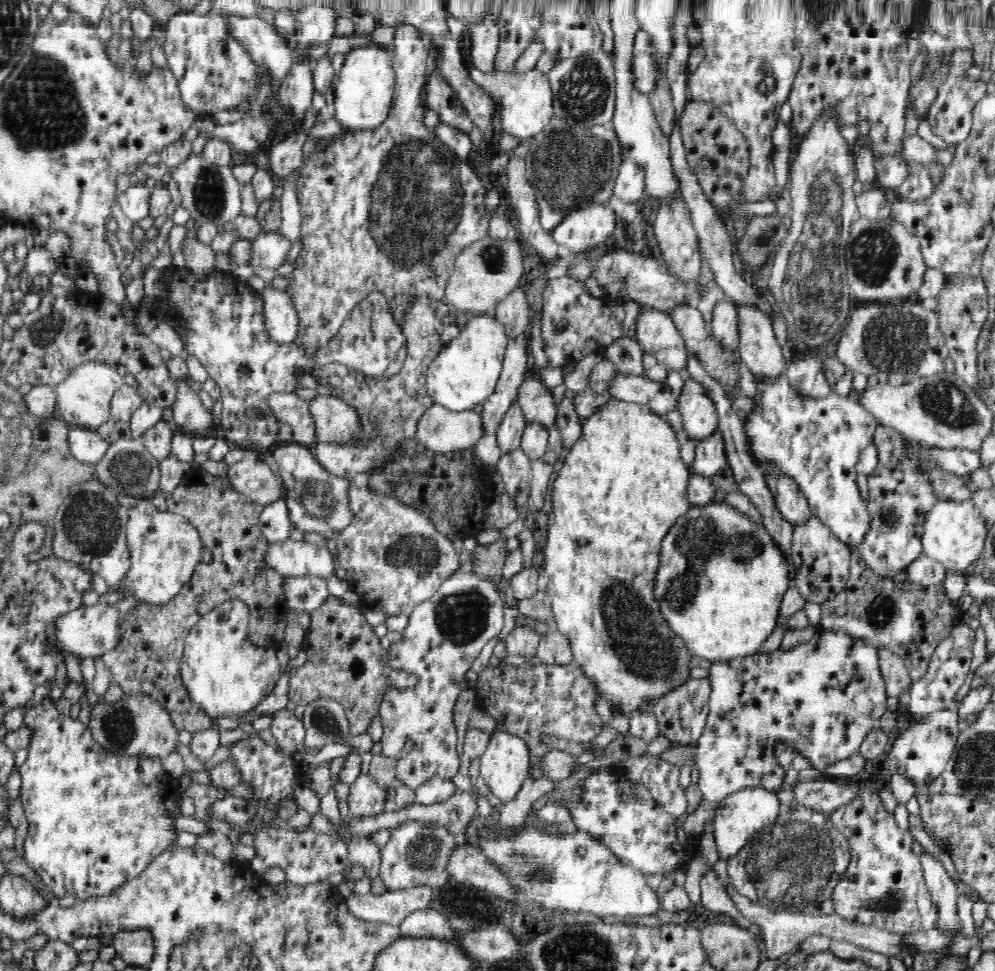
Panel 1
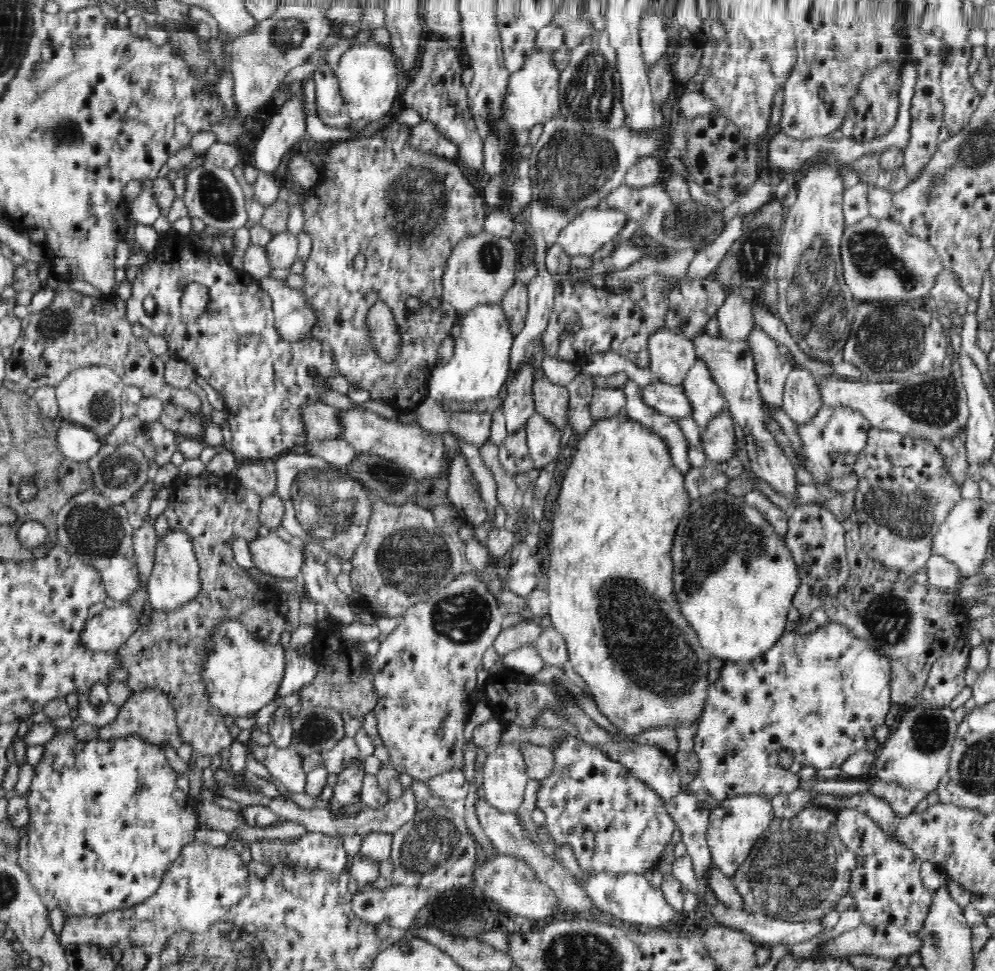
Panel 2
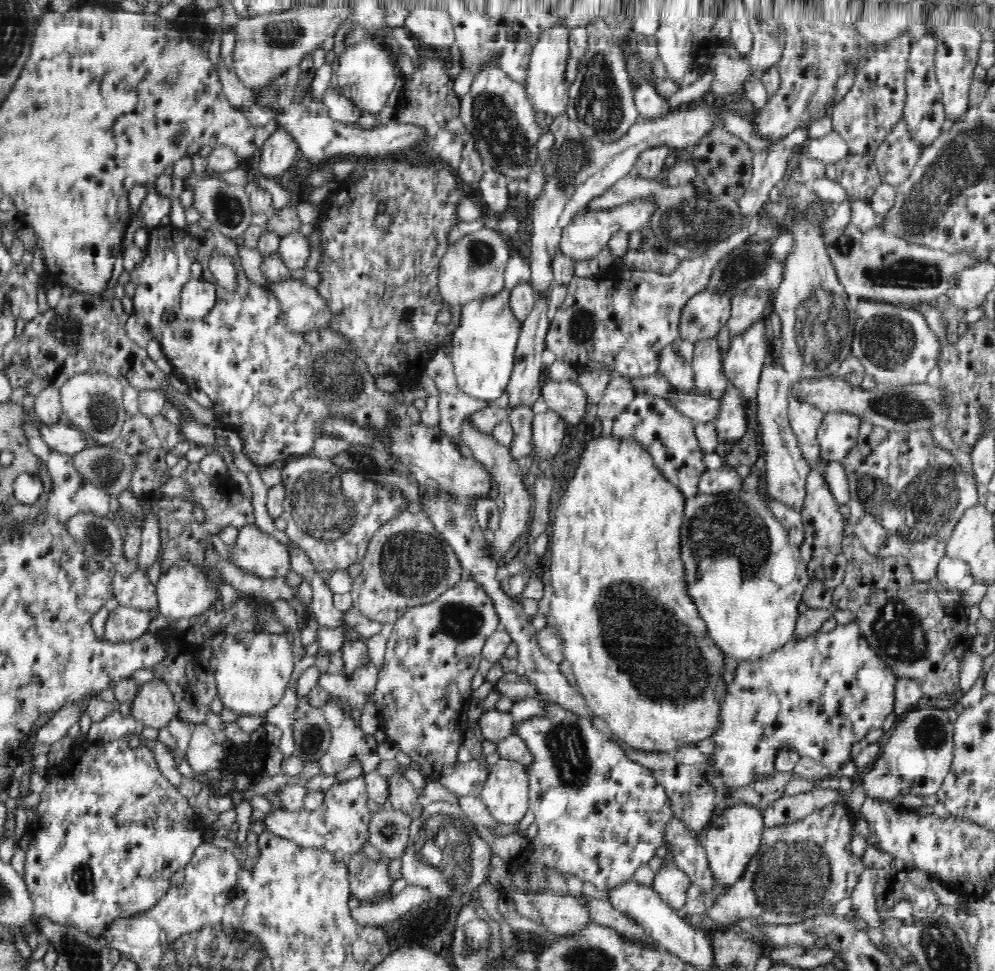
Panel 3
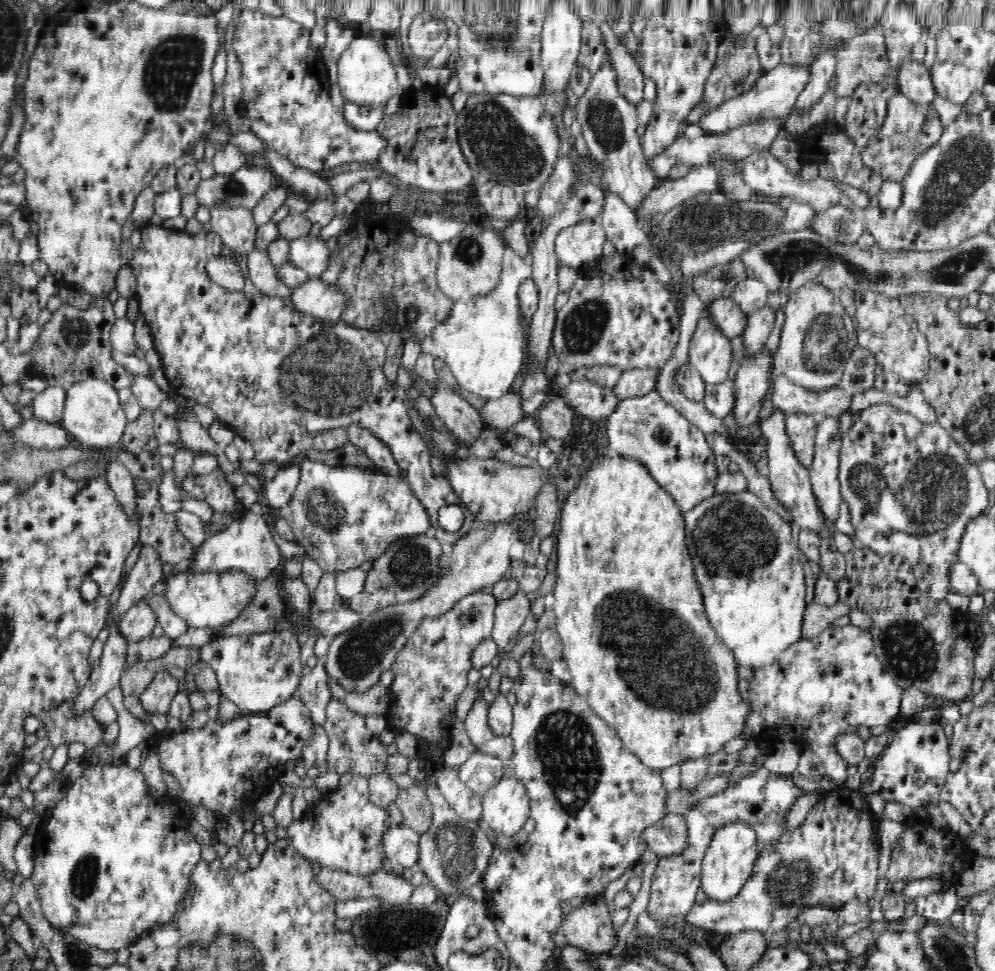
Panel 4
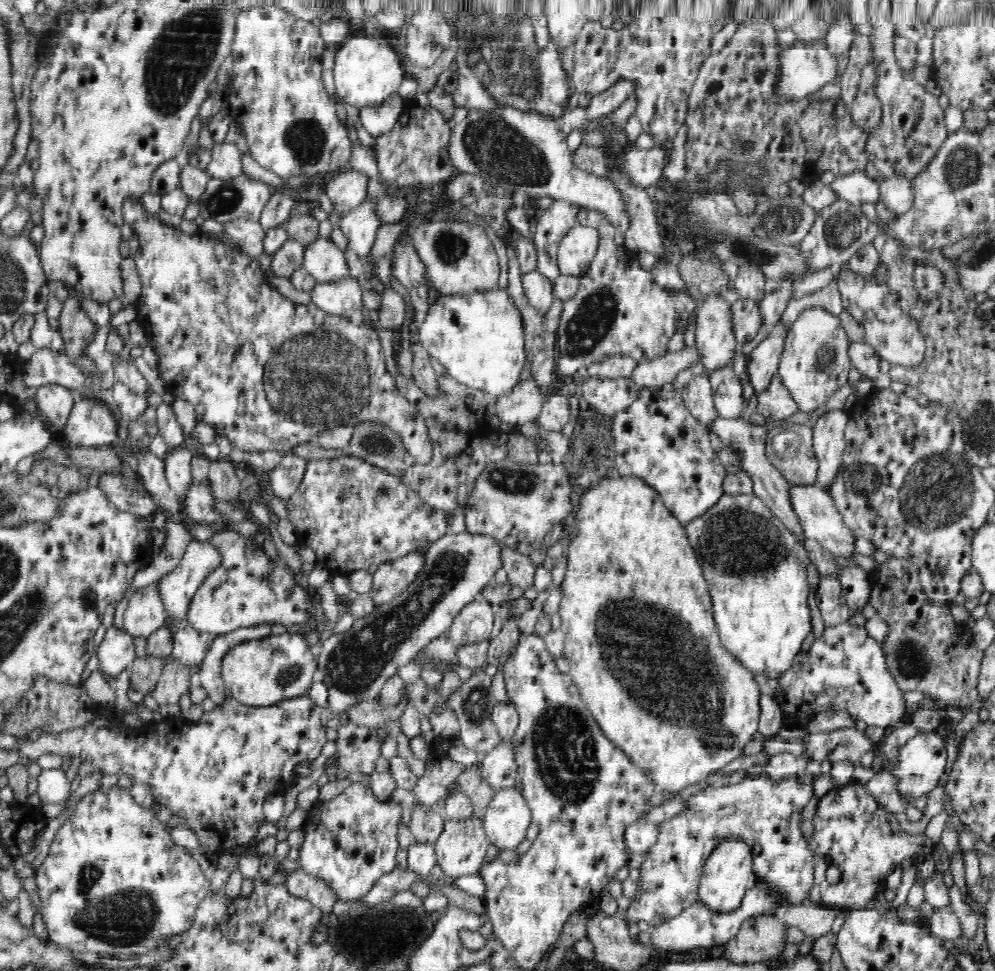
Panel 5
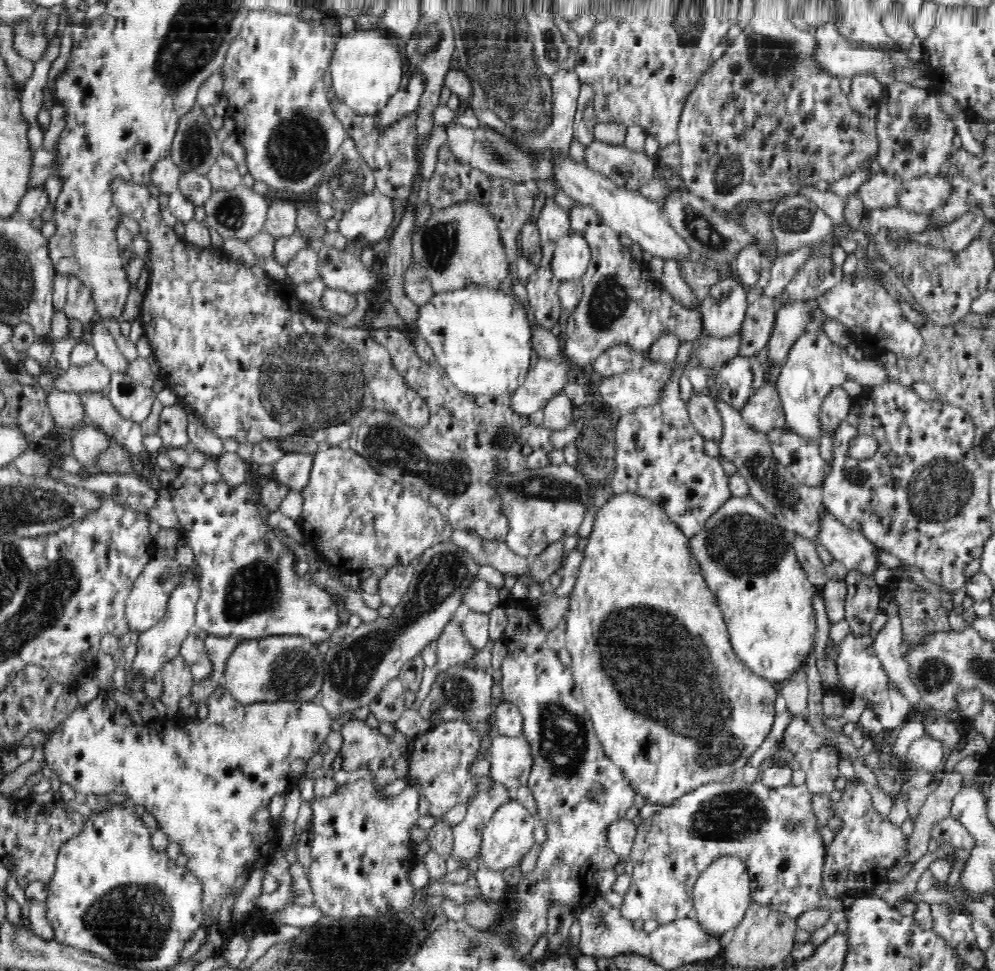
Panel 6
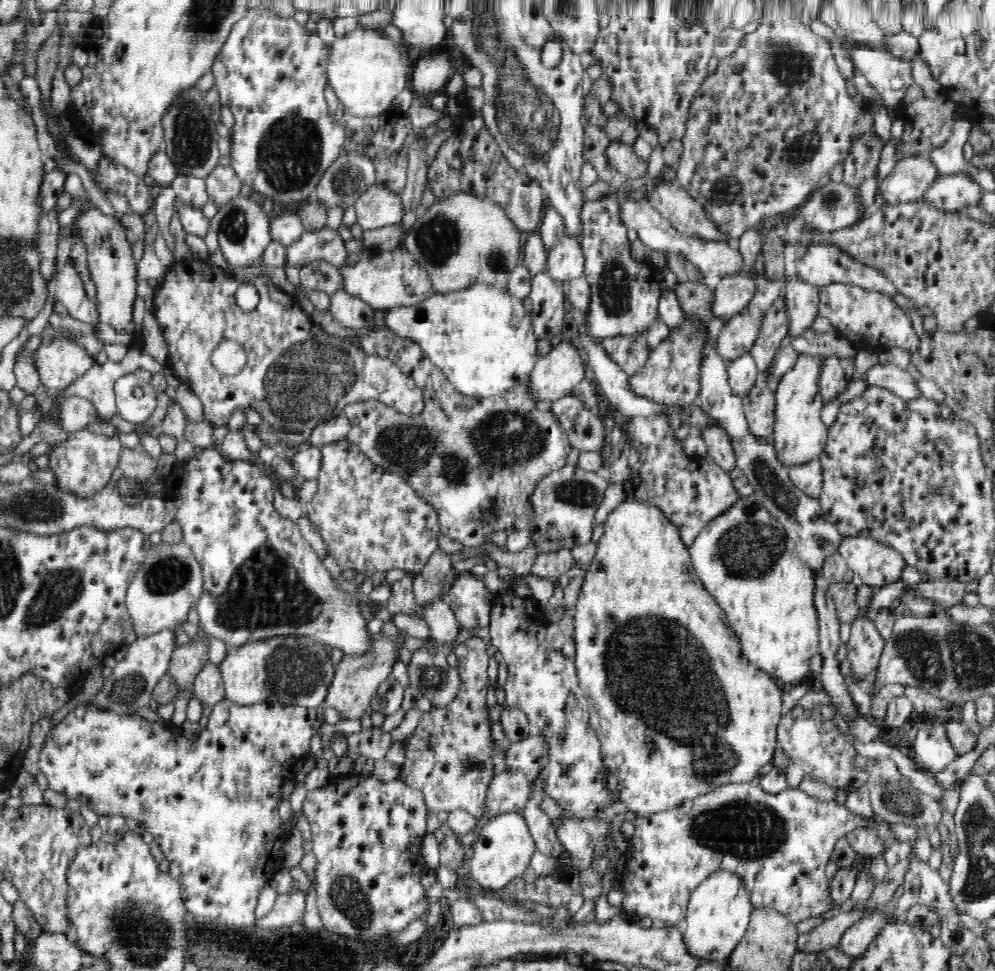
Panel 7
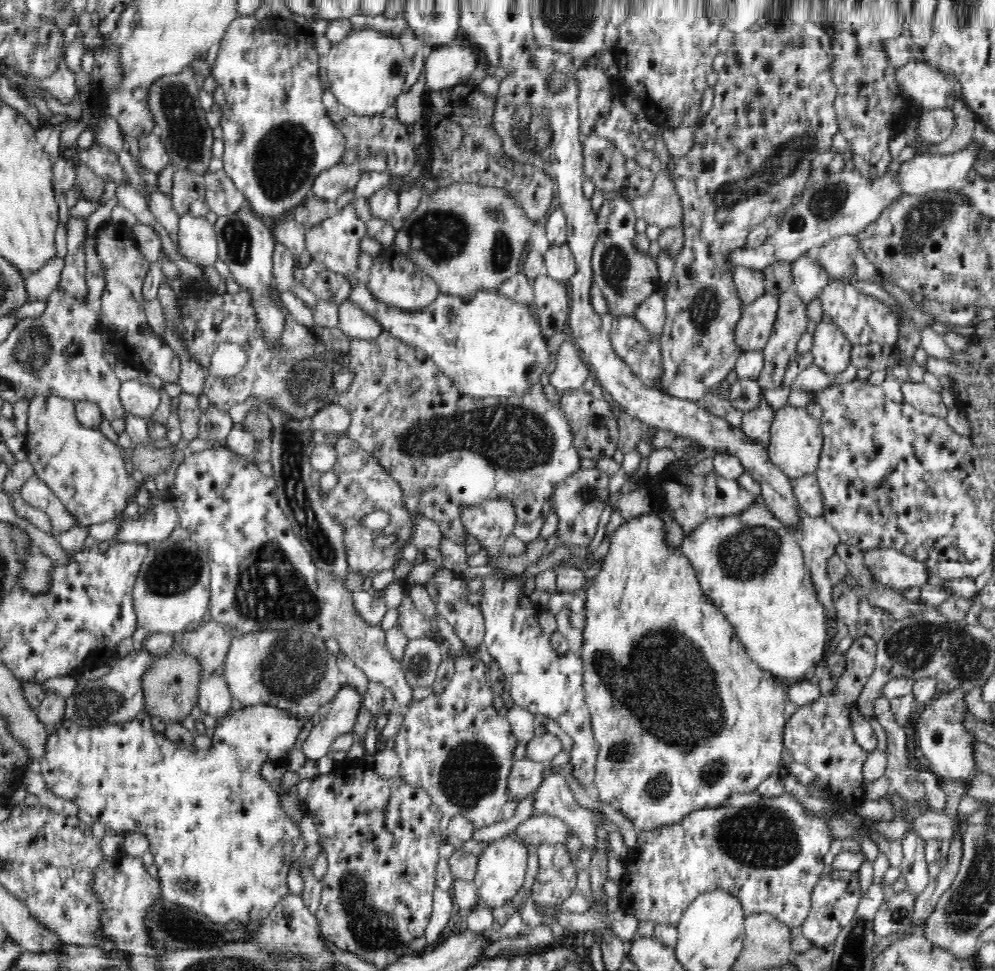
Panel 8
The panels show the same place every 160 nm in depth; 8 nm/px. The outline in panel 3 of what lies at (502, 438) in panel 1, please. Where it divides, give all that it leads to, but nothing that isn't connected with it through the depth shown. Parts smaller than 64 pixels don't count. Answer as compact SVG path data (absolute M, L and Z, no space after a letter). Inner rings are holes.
M539 298L535 302L535 307L528 314L526 322L522 322L519 332L517 347L515 351L515 364L512 374L506 386L506 394L508 394L508 412L516 411L517 409L532 409L536 404L536 400L540 400L541 386L540 376L544 372L542 354L546 348L545 336L548 332L548 299Z

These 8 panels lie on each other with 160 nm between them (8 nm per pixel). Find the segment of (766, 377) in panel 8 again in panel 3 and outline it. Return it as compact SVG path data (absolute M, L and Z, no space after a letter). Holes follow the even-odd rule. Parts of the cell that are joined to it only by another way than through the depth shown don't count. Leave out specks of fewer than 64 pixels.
M704 288L693 294L681 308L680 337L691 344L712 339L729 317L731 296Z

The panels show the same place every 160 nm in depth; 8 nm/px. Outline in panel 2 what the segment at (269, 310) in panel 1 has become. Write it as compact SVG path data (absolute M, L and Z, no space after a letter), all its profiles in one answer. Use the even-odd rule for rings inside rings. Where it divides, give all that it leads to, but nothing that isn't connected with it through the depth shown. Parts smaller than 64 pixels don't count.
M271 276L258 281L262 290L271 298L273 325L280 338L287 342L297 342L309 336L315 318L309 304L304 302L303 292Z

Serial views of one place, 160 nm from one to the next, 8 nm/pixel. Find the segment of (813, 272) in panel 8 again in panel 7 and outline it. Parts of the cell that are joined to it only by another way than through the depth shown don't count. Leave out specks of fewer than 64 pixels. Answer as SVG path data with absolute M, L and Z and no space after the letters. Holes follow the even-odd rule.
M785 245L785 275L787 285L784 288L785 311L787 314L787 335L792 340L804 334L819 314L819 289L804 284L795 271L795 249Z

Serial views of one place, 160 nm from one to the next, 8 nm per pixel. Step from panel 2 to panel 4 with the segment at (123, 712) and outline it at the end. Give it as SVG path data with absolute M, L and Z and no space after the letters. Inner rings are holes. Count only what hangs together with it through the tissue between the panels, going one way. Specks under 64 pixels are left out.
M158 671L140 693L139 700L148 716L168 716L170 702L178 692L178 681L168 672Z

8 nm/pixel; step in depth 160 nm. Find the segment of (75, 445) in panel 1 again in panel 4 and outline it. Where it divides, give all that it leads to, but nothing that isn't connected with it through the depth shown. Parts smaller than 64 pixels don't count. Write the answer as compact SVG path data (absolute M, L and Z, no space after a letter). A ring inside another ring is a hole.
M32 417L24 420L20 429L11 432L16 445L28 445L45 453L48 450L62 450L72 444L72 437L56 423L46 423Z

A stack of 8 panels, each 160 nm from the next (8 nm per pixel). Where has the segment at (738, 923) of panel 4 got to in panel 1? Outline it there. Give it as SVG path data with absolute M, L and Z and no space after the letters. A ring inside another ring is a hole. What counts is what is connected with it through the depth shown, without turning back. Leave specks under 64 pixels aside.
M797 806L795 810L780 812L774 823L753 834L748 844L727 860L727 874L736 893L748 898L752 903L771 907L774 911L788 909L815 913L819 905L830 898L839 876L845 866L848 866L848 861L848 842L844 834L830 821L830 814Z

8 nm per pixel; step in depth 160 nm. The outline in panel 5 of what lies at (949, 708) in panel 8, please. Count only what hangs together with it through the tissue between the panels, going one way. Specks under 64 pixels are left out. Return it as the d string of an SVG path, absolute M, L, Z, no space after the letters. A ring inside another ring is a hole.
M937 731L917 732L900 748L896 762L890 762L888 768L888 772L895 778L897 793L915 799L930 794L940 784L940 778L946 772L946 758L945 737Z

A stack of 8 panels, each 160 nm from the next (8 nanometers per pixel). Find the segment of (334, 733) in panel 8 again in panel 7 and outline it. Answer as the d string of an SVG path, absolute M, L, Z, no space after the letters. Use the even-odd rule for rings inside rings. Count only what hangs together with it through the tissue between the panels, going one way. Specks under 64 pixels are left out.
M398 630L396 638L386 636L384 632L370 634L369 649L363 653L344 653L338 664L333 664L334 674L327 688L325 704L341 714L344 720L360 718L370 706L372 697L378 692L380 684L392 676L396 662L400 660L400 648L410 637L407 630Z

